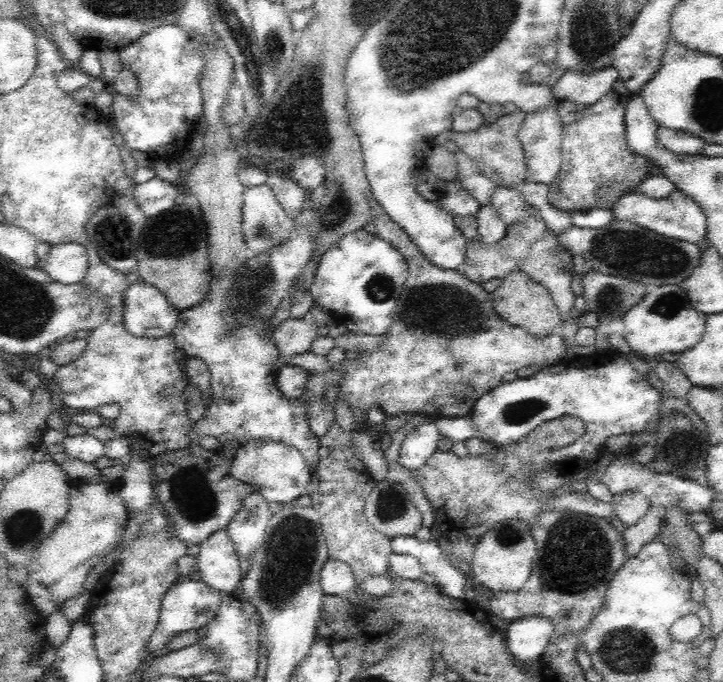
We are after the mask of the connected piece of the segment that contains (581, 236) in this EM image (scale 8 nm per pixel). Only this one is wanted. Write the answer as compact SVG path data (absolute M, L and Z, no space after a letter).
M614 218L608 226L604 228L580 228L570 225L561 235L557 236L559 243L564 245L573 255L582 255L586 261L590 260L593 270L621 276L642 282L645 286L660 286L660 284L680 285L682 280L686 280L692 274L695 266L701 259L702 251L696 243L664 236L658 232L646 229L630 220L618 220Z

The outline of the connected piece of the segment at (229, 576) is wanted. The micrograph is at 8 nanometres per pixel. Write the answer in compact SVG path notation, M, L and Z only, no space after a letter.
M227 530L214 532L199 546L197 567L201 579L214 591L228 595L238 593L242 582L241 558Z

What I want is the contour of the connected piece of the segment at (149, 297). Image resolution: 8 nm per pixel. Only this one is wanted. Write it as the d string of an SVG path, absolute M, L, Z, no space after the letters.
M138 282L124 294L123 325L134 336L150 339L172 336L178 315L179 310L152 285Z

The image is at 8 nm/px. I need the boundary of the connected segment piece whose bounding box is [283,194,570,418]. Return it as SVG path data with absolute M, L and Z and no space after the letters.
M372 194L368 196L368 205L372 213L371 224L374 224L377 235L399 250L408 266L404 290L392 310L392 326L388 328L388 332L384 332L384 340L380 346L364 350L354 359L344 358L340 362L330 362L322 355L306 351L283 360L284 365L300 366L312 374L339 370L341 382L338 386L338 397L344 399L350 407L368 411L375 406L385 413L386 417L413 413L440 418L470 415L476 400L500 385L503 382L502 376L508 372L516 372L532 364L543 366L560 363L570 358L560 332L537 337L530 335L525 328L508 324L493 309L492 293L487 292L481 283L468 280L457 270L443 269L432 264L412 239L408 238L402 227L386 214Z

